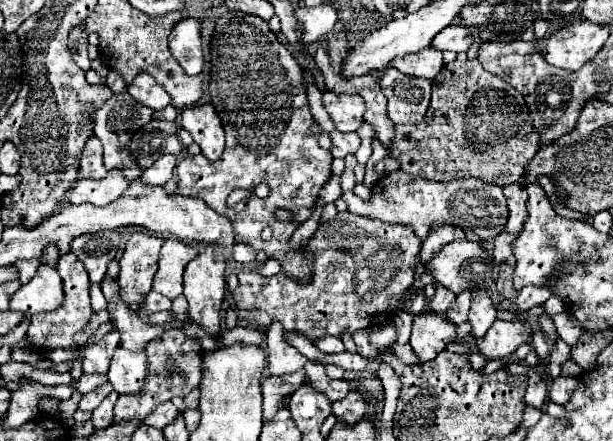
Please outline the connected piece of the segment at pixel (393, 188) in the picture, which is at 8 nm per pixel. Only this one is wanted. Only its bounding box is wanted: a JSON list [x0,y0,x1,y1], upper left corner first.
[342,170,508,240]

